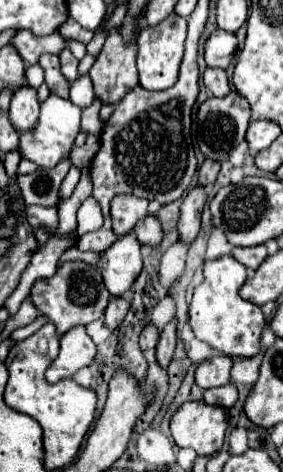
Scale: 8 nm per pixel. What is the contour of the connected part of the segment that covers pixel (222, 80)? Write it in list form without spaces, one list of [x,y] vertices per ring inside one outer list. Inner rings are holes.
[[[205,69],[203,83],[211,91],[211,95],[215,95],[215,97],[225,97],[231,91],[227,73],[223,69]]]

